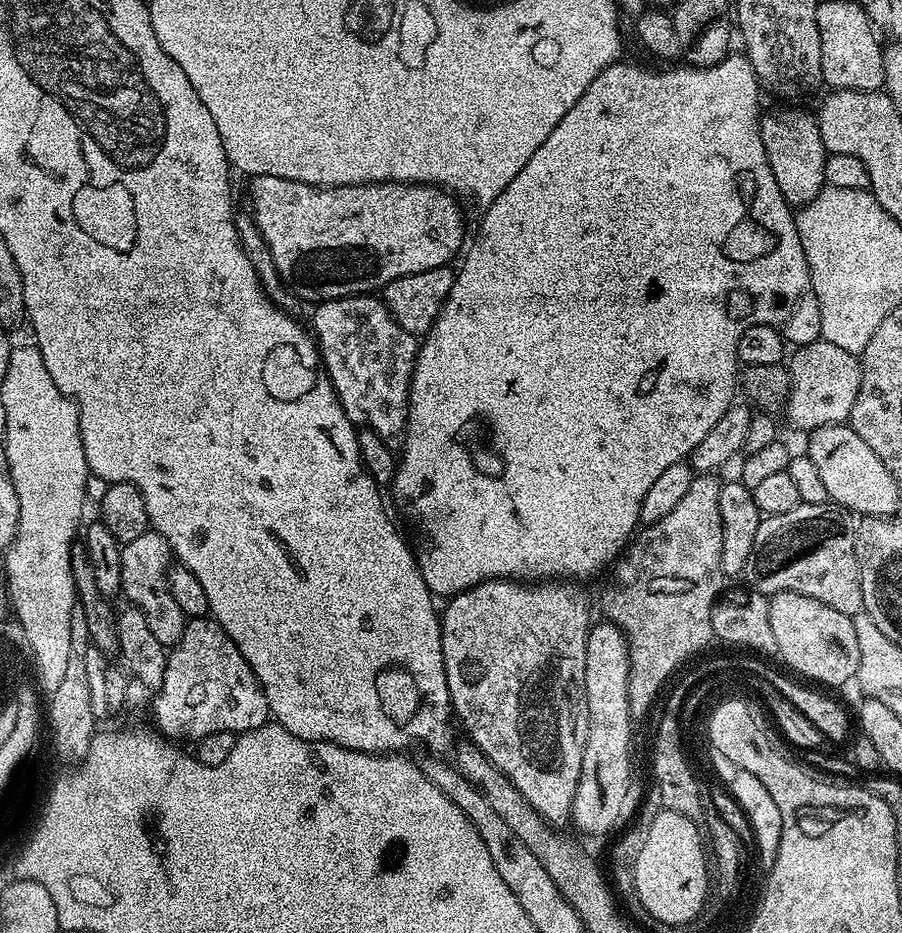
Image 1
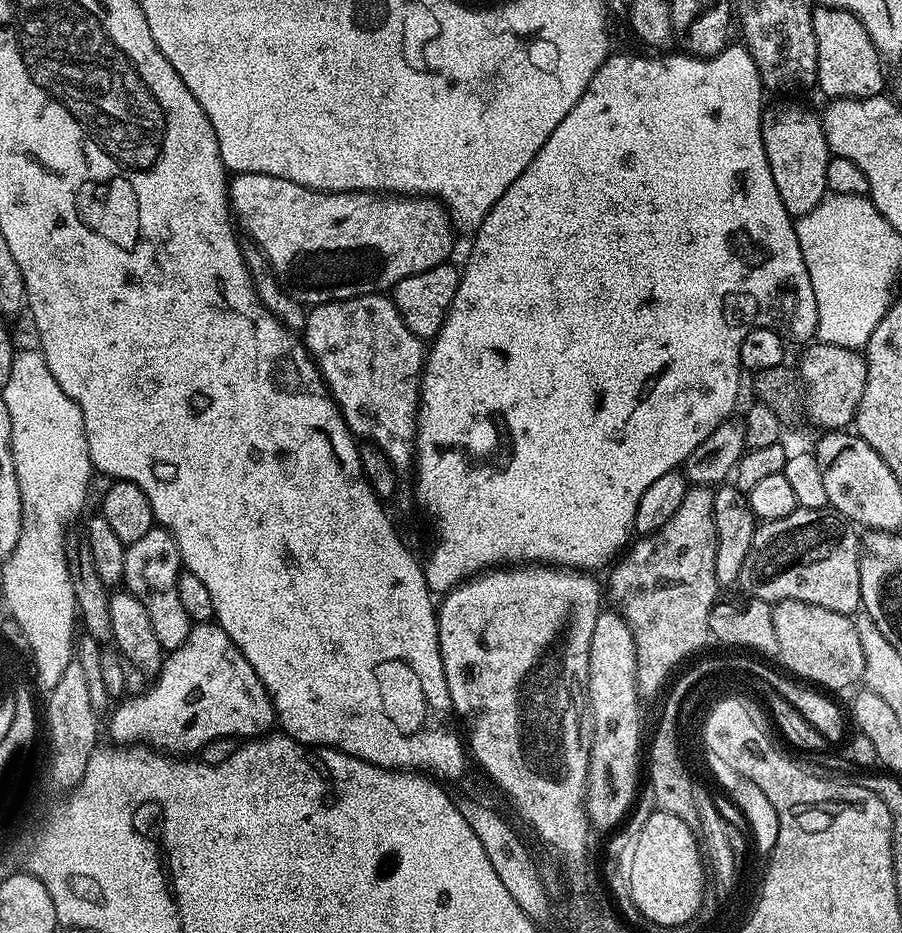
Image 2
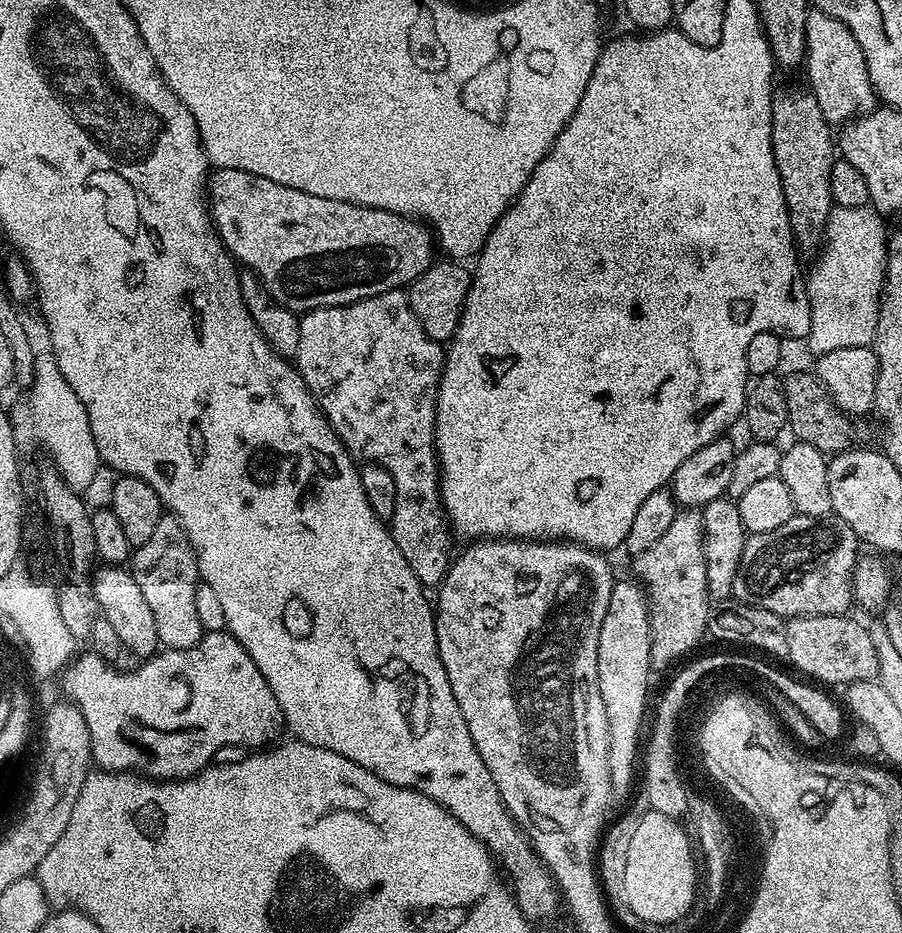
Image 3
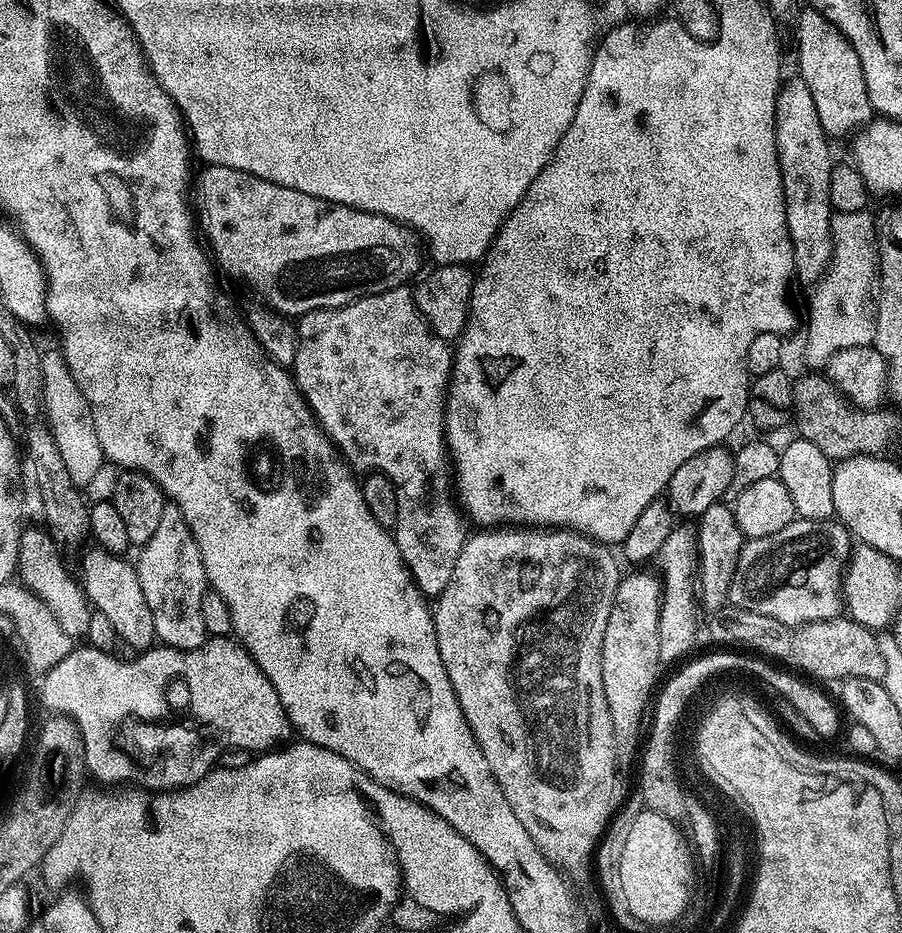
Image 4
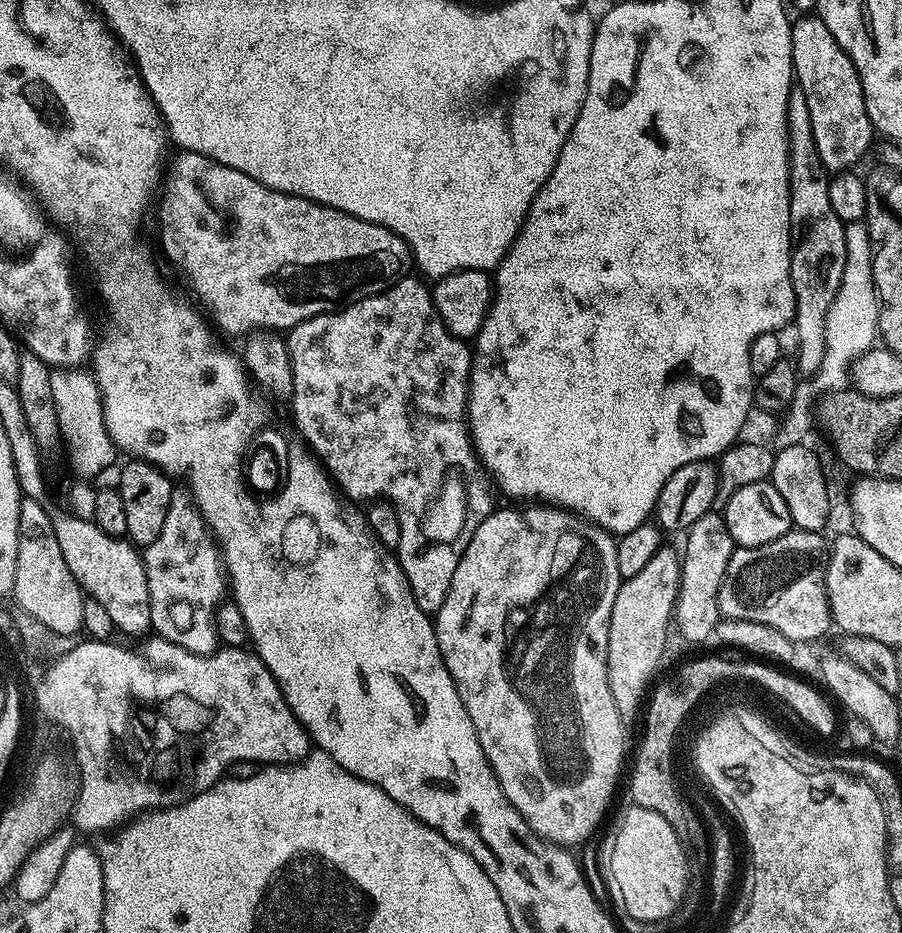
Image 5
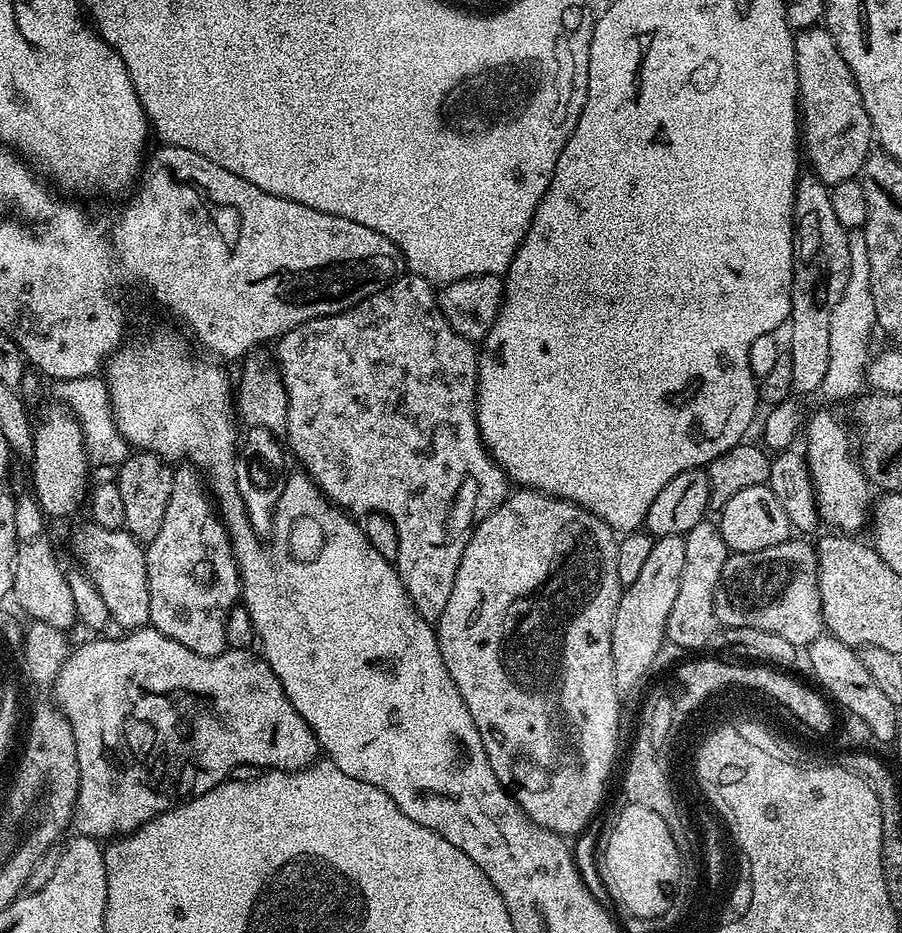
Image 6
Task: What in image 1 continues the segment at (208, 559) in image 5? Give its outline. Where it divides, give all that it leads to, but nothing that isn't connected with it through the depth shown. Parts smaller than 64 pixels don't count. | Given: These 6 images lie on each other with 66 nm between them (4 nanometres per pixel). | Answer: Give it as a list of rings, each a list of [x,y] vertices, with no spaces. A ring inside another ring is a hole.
[[[149,530],[143,532],[139,538],[134,538],[134,542],[123,544],[120,557],[122,558],[120,592],[128,599],[125,601],[131,607],[142,610],[142,614],[146,614],[146,622],[150,626],[150,631],[154,633],[154,638],[158,638],[158,642],[165,646],[177,644],[184,633],[186,617],[178,602],[174,602],[174,594],[170,594],[168,585],[168,573],[174,564],[170,542],[166,542],[162,534]]]

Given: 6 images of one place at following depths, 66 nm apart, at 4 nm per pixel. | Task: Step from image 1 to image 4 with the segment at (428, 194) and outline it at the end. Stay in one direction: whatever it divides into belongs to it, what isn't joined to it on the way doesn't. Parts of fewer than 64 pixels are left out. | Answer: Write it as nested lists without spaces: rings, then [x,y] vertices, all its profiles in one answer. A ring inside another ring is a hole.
[[[209,164],[201,167],[200,177],[195,177],[194,192],[196,188],[196,200],[194,196],[194,208],[198,213],[198,224],[208,235],[207,247],[218,265],[219,271],[225,272],[228,276],[233,276],[236,280],[245,280],[258,295],[261,296],[263,303],[273,312],[281,314],[287,318],[299,318],[305,316],[307,312],[322,310],[323,308],[341,308],[347,304],[352,304],[356,300],[361,300],[374,294],[382,294],[386,290],[405,287],[409,283],[408,279],[420,268],[420,252],[422,256],[422,244],[414,235],[412,229],[404,227],[396,220],[391,220],[378,214],[363,212],[350,206],[341,204],[331,204],[322,198],[314,198],[310,194],[302,194],[302,190],[290,190],[286,186],[278,186],[274,182],[266,182],[249,172],[234,170],[230,166],[218,166]]]

